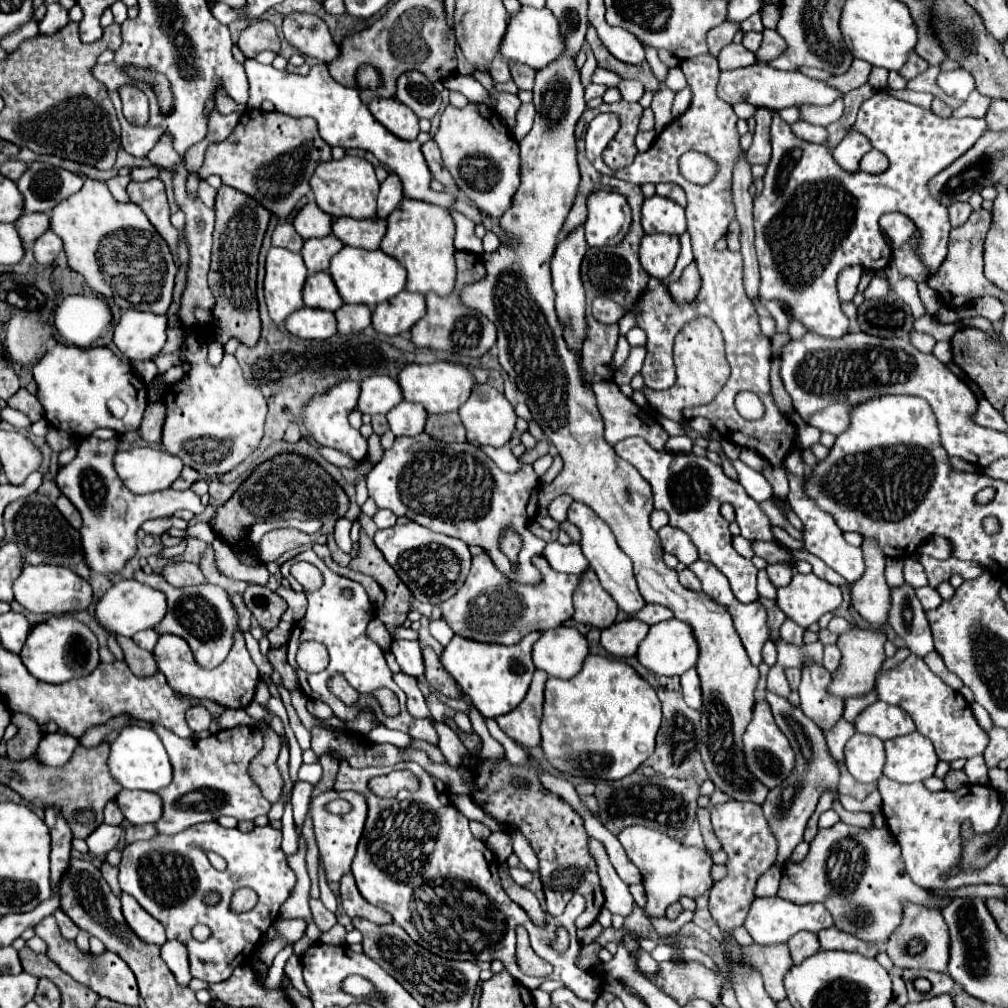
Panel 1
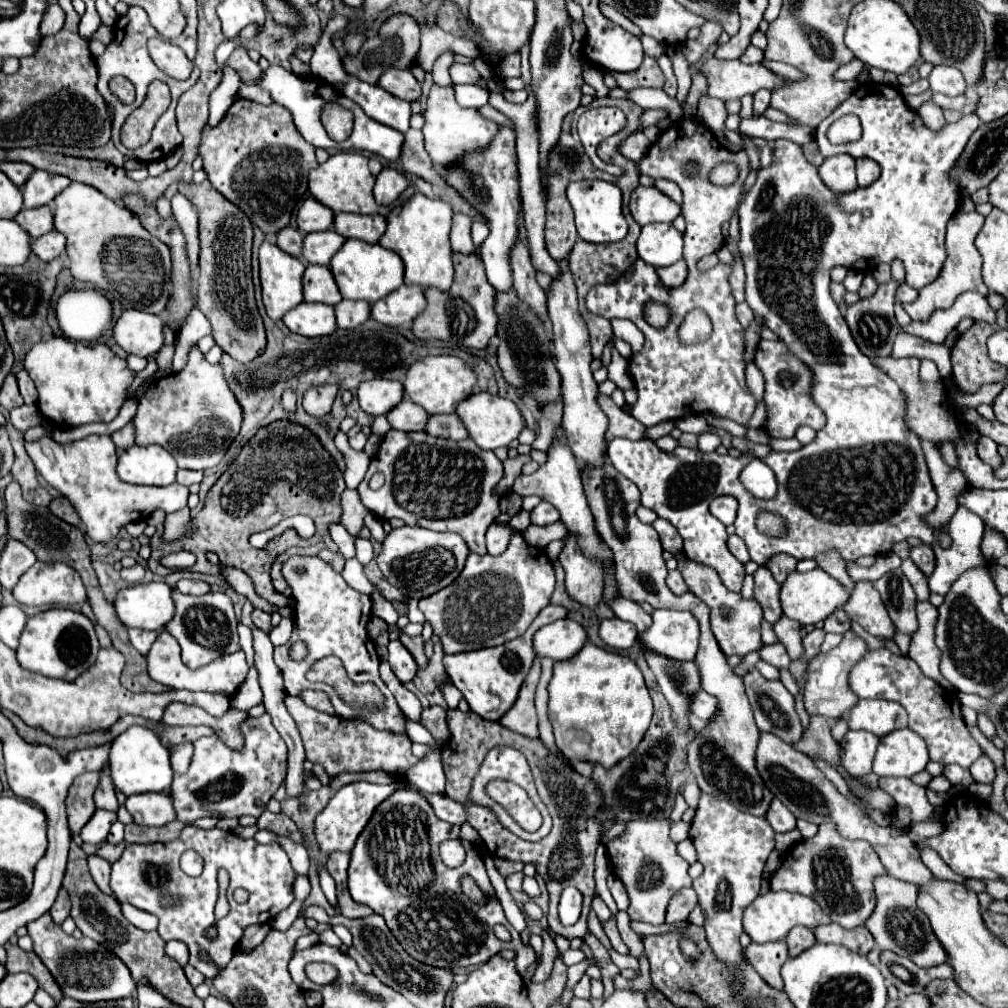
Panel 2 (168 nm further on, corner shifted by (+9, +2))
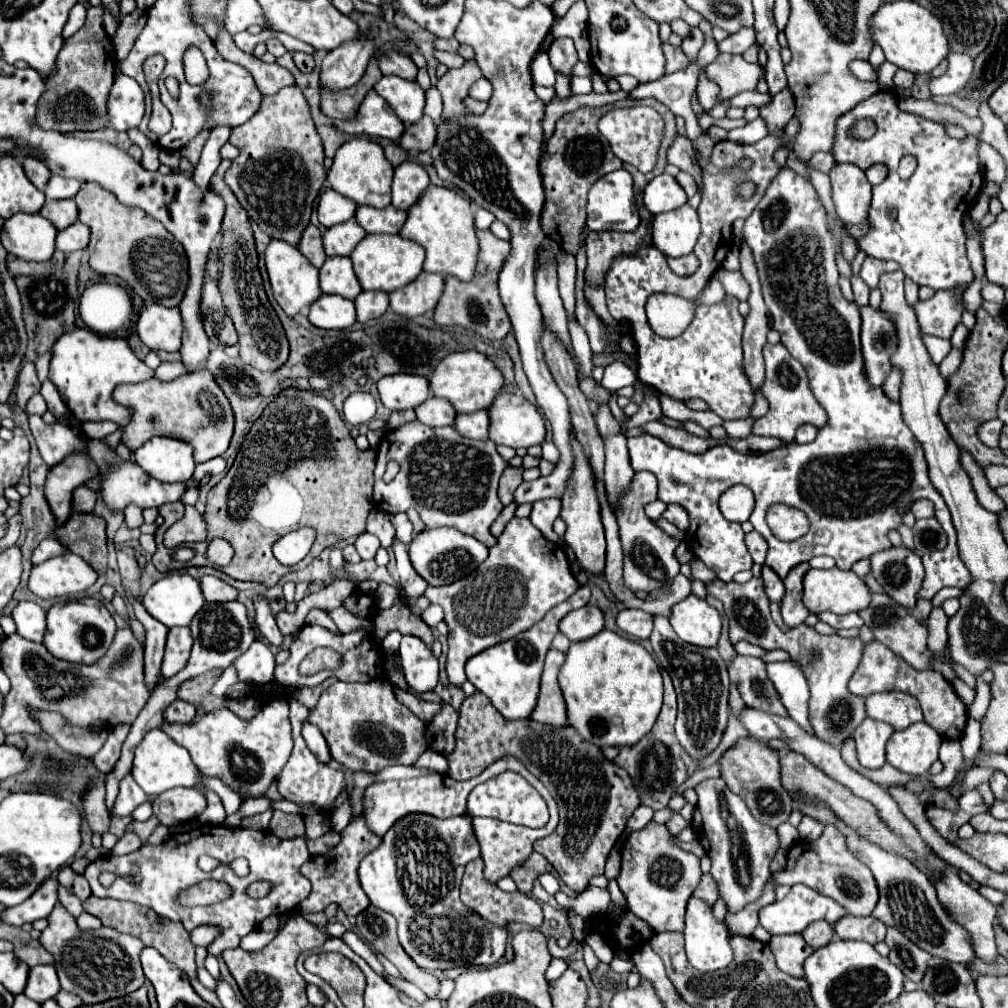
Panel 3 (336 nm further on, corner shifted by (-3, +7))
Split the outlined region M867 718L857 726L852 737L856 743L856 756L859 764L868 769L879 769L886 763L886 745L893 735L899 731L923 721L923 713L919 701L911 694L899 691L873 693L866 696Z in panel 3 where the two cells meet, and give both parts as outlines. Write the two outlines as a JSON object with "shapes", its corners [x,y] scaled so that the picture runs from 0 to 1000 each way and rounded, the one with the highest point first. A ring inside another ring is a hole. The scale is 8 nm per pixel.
{"shapes":[[[[892,686],[866,688],[859,690],[860,711],[878,716],[892,725],[916,715],[912,695],[904,688]]],[[[858,712],[850,720],[845,731],[849,737],[849,750],[852,758],[861,763],[872,763],[879,757],[879,739],[886,729],[884,719]]]]}

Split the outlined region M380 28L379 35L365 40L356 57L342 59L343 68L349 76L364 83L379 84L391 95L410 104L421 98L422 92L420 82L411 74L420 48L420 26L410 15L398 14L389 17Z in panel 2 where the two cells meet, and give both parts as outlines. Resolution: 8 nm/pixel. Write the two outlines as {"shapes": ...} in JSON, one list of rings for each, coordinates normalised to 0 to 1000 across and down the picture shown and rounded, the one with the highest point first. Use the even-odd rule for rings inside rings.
{"shapes":[[[[390,15],[377,28],[376,35],[362,40],[353,57],[339,59],[340,67],[346,75],[369,84],[375,83],[376,75],[383,67],[408,69],[417,48],[417,26],[407,15]]],[[[383,67],[376,75],[375,83],[388,94],[407,103],[418,97],[419,91],[417,81],[408,72],[408,69]]]]}

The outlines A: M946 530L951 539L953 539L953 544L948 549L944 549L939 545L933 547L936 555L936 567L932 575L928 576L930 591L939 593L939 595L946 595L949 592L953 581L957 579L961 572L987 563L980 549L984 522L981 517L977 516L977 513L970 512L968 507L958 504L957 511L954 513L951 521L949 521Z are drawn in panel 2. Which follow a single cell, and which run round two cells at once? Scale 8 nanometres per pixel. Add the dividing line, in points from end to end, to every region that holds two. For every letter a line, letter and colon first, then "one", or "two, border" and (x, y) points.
A: one

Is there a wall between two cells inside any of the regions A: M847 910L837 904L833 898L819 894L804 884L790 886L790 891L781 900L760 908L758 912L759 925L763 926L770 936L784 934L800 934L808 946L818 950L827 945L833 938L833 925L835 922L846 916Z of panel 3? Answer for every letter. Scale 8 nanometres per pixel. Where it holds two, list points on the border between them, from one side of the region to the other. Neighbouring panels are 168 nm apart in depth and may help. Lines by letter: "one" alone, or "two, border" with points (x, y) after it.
A: two, border (832, 925), (826, 920), (816, 920), (809, 923), (800, 932)

